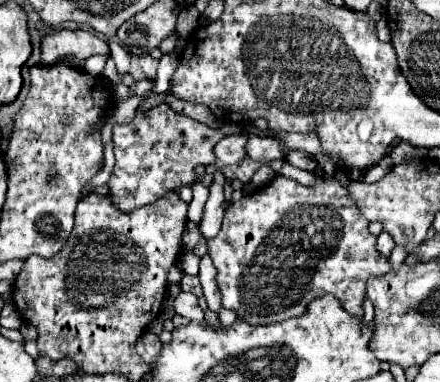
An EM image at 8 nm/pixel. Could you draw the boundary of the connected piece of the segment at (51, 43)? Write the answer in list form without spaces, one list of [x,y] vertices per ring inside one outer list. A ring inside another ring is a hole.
[[[55,31],[41,43],[41,63],[85,61],[91,55],[109,57],[109,47],[103,39],[87,31]]]

